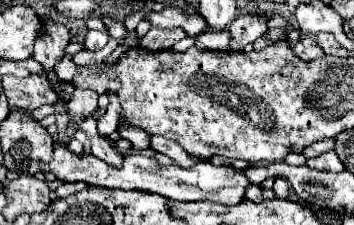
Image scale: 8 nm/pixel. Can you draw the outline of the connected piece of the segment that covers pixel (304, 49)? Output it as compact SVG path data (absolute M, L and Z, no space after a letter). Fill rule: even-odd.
M311 36L307 38L301 38L297 44L295 44L295 54L301 58L301 60L313 60L317 56L321 56L321 48L313 42Z

